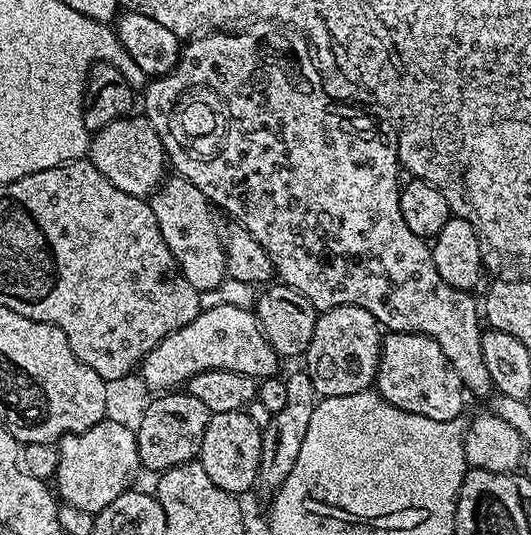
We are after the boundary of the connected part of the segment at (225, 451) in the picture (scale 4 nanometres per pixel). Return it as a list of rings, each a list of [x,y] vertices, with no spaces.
[[[244,409],[227,411],[217,415],[209,414],[206,433],[202,437],[198,462],[206,469],[206,477],[226,489],[226,493],[237,497],[253,486],[257,486],[260,477],[260,458],[262,457],[262,430],[250,419]]]

